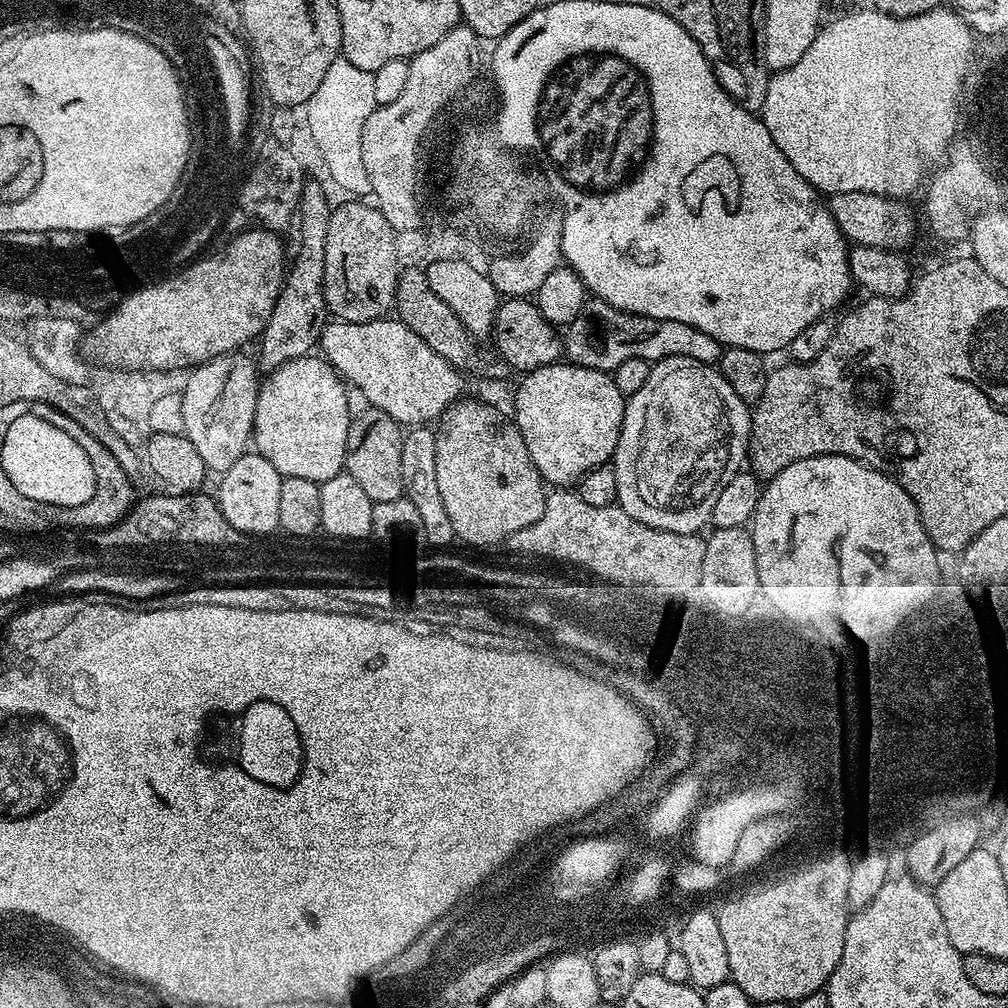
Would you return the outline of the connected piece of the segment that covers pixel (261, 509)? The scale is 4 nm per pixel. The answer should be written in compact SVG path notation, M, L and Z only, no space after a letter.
M245 453L219 480L221 482L216 501L225 520L232 527L251 536L268 536L271 535L268 533L275 533L279 529L279 487L283 477L260 453Z

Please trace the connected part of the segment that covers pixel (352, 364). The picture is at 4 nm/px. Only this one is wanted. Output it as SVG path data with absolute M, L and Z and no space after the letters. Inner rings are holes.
M381 318L361 324L333 319L325 323L320 332L318 348L323 359L351 387L353 384L371 407L390 414L401 426L431 425L461 399L463 392L460 391L464 388L461 373L434 354L434 350L398 318ZM394 364L402 366L402 380L394 380Z

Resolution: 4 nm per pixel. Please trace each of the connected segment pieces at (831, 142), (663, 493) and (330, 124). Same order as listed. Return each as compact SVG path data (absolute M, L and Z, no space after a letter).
M865 6L861 12L849 11L847 14L840 14L837 20L832 20L821 27L820 33L810 42L810 50L794 62L786 70L775 73L769 79L766 90L766 102L762 109L762 119L770 130L770 138L782 154L810 182L813 188L821 194L833 192L865 192L866 194L878 194L879 196L890 196L893 198L908 198L908 195L915 190L925 179L924 170L929 167L930 158L934 156L952 129L953 105L957 103L956 92L958 85L966 81L968 75L968 63L972 60L972 39L974 33L968 27L968 21L964 19L959 11L947 12L947 7L941 6L932 9L931 12L923 12L917 16L907 16L903 23L897 23L890 19L890 14L878 12L871 6Z
M677 356L655 361L650 370L650 378L646 378L642 390L638 390L638 394L627 397L624 406L618 446L610 461L614 474L618 478L616 504L626 514L630 514L630 518L634 518L634 522L639 524L645 524L651 528L666 530L674 534L699 533L701 531L700 527L711 521L714 502L718 502L718 494L722 494L722 486L726 486L726 482L730 478L734 478L734 474L745 467L748 454L748 434L751 431L752 414L749 405L734 392L733 386L730 386L730 382L720 372L719 367L694 362L694 358L678 358Z
M337 58L326 70L326 78L322 78L306 105L315 151L324 159L327 175L352 198L367 197L372 190L366 166L362 166L362 126L366 126L366 118L370 118L376 105L373 73L358 70L354 62L343 58Z

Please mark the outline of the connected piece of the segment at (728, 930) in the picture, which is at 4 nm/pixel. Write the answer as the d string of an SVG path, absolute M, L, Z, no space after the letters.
M849 857L835 860L823 860L820 864L813 864L812 868L808 868L807 872L801 872L798 876L793 876L787 883L777 879L769 888L764 888L758 892L750 892L746 896L740 897L738 900L728 900L721 908L718 908L716 921L722 930L722 942L726 942L726 954L730 954L730 978L738 978L738 987L744 991L754 1002L774 1002L774 996L780 996L780 958L778 958L778 948L780 940L784 938L784 997L789 1002L795 1002L806 998L806 994L814 994L821 991L827 985L830 974L834 974L834 970L838 966L838 962L842 958L842 950L846 942L846 934L848 933L848 922L850 919L850 905L848 903L848 891L850 890L850 872L852 870L853 861Z

